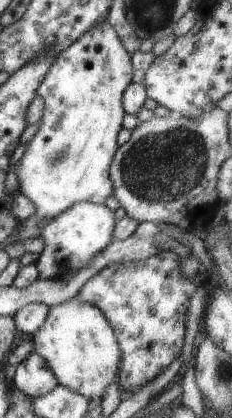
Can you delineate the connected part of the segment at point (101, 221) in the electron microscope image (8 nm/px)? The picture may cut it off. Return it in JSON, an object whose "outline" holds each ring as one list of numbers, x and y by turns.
{"outline":[[76,202,54,220,48,220,42,226,39,237,44,242,44,248,35,262,40,272,39,278,62,280,62,282,68,282,70,278,74,278,84,266,92,262,92,258,100,250,104,250,113,241,115,223,114,211,104,203,91,202]]}

